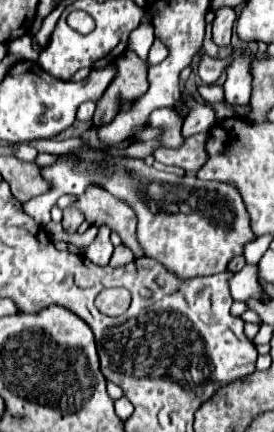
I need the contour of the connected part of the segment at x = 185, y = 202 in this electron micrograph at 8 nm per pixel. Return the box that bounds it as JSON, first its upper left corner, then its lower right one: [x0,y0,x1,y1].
[41,140,255,278]

